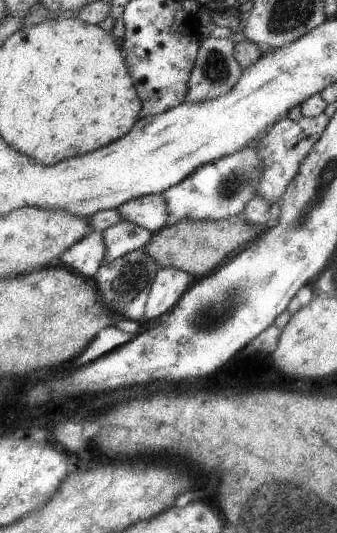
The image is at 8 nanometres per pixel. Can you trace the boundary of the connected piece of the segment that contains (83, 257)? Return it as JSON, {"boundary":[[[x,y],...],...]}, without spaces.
{"boundary":[[[87,232],[79,241],[59,255],[63,267],[84,278],[93,277],[102,264],[104,243],[102,232]]]}

